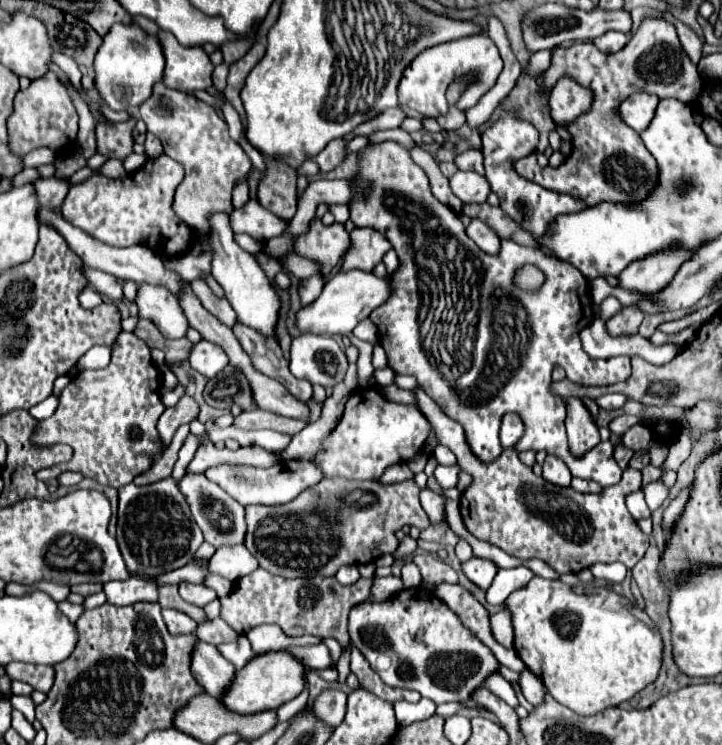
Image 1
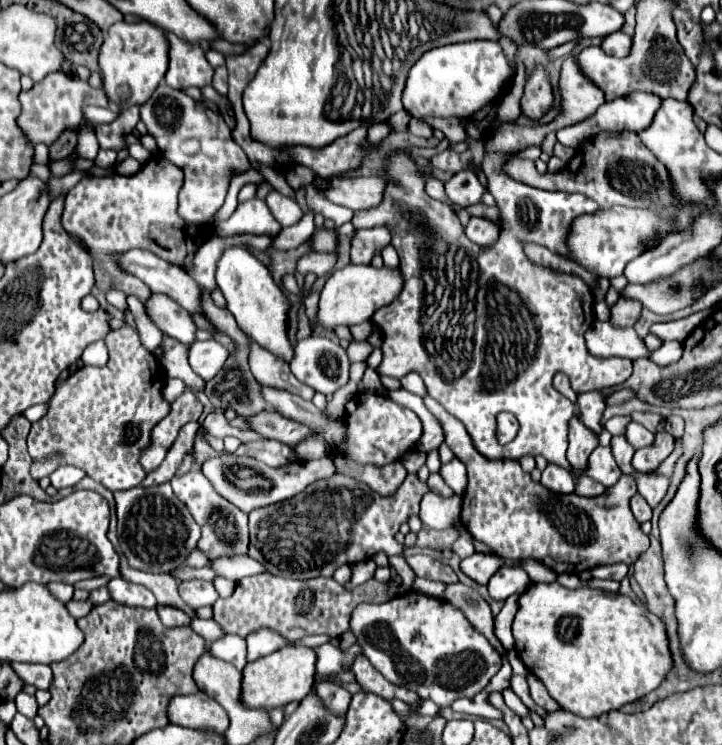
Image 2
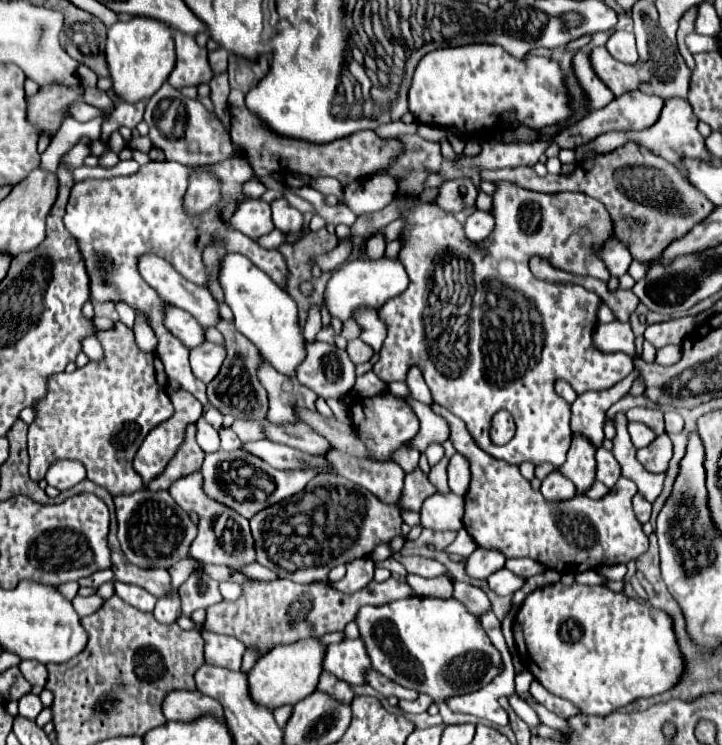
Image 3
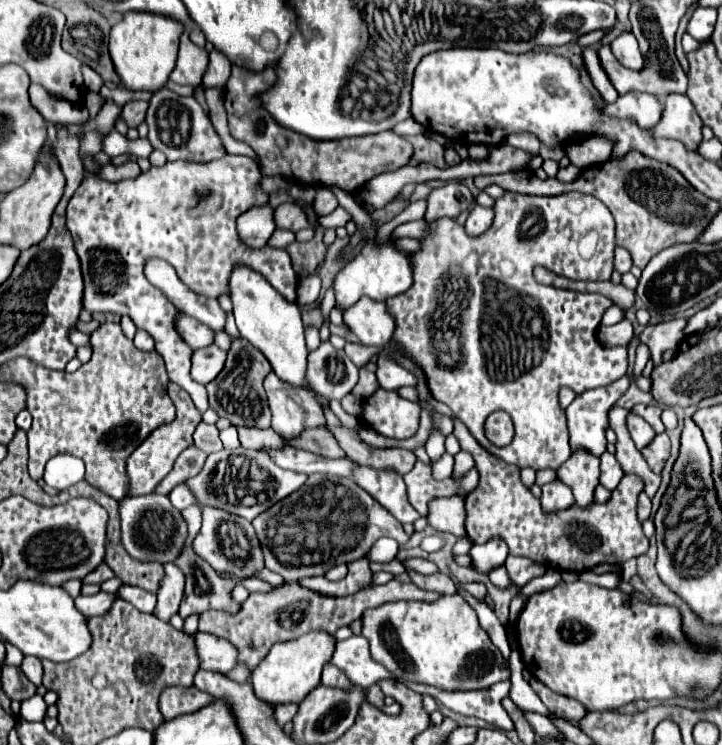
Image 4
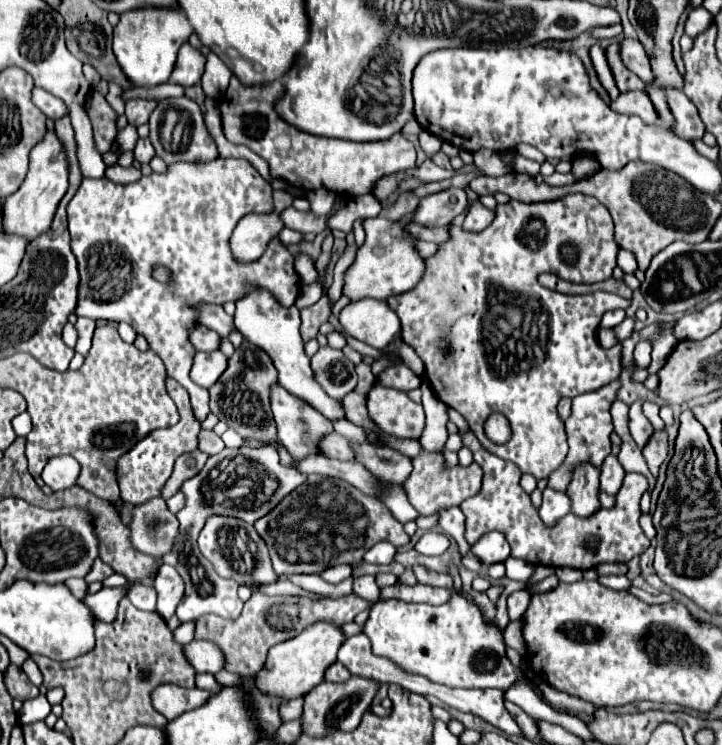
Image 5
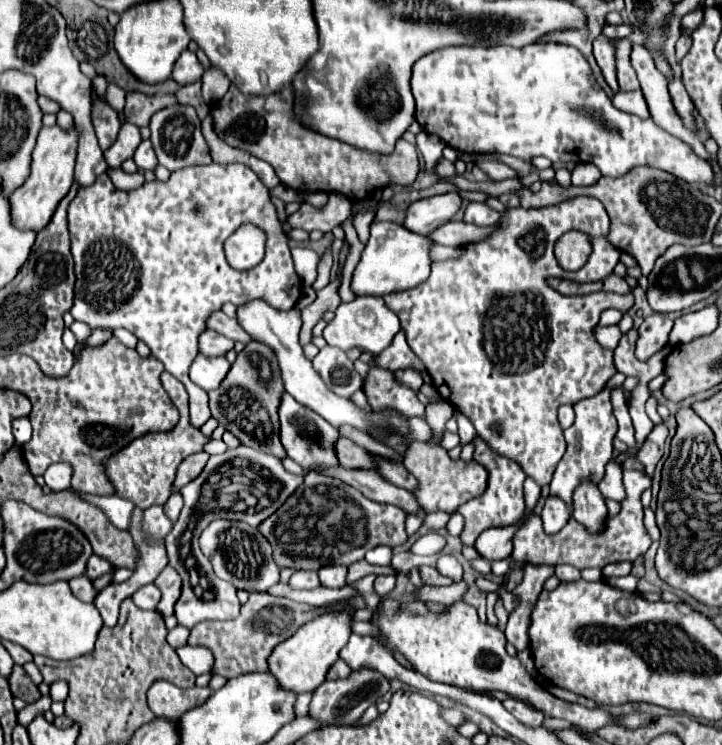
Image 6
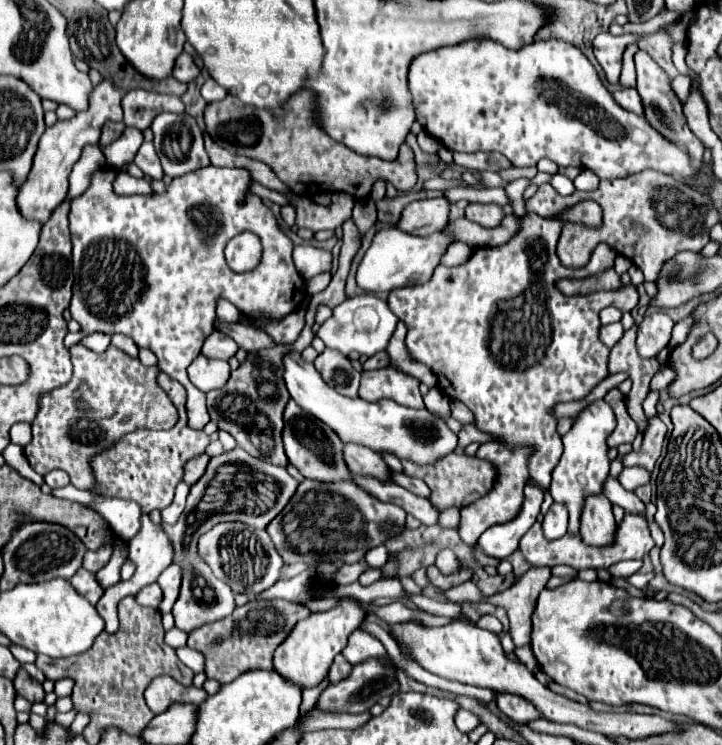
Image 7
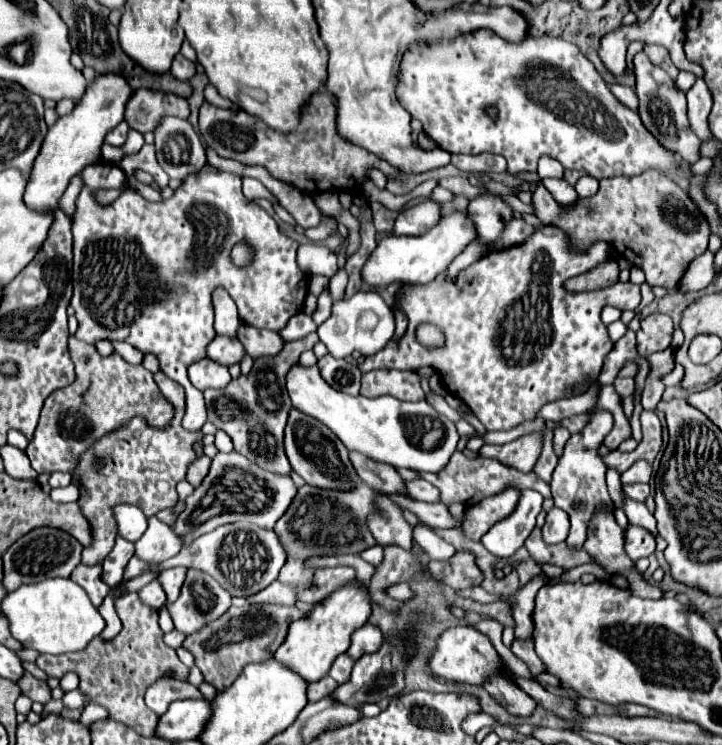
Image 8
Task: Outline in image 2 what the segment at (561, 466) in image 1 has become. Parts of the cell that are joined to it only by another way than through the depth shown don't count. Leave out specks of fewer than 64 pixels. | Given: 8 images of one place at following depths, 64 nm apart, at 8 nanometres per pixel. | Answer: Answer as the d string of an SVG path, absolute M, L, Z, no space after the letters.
M548 464L548 468L542 472L540 484L544 484L544 488L548 488L550 492L556 492L556 494L572 494L576 480L564 468L560 468L556 464Z

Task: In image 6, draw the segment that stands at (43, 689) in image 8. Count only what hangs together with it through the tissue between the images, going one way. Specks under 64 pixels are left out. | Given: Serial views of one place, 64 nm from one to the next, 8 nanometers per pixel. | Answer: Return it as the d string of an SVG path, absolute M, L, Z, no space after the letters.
M14 666L12 674L10 674L10 690L16 698L22 698L26 702L36 702L40 698L38 686L28 678L28 674L24 672L22 666Z

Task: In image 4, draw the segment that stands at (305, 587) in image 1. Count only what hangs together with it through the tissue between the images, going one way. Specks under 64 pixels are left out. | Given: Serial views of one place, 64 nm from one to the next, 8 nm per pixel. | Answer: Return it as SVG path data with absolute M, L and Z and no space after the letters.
M390 580L382 586L370 586L366 590L358 590L356 594L342 596L342 598L328 598L322 594L316 594L312 590L306 590L298 584L280 586L274 592L258 594L252 592L248 600L242 604L238 614L224 614L218 610L208 610L200 614L198 620L198 632L208 632L218 638L228 640L238 650L238 664L246 664L252 672L268 654L268 650L276 642L288 642L296 636L306 634L310 630L326 630L334 634L340 626L352 624L356 618L362 616L364 610L376 608L384 602L392 600L438 600L440 592L422 592L422 588L416 588L414 584L402 584L398 580Z

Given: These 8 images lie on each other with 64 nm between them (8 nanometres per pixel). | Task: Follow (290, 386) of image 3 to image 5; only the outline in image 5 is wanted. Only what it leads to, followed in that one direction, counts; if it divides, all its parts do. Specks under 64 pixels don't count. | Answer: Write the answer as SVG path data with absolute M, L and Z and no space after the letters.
M280 384L272 386L272 412L274 412L274 420L278 426L278 438L282 442L282 446L290 452L290 456L294 460L304 460L306 456L312 454L322 454L320 450L320 440L332 432L332 422L324 420L324 416L316 410L312 410L310 404L300 402L296 396L292 396L288 390L284 390Z

